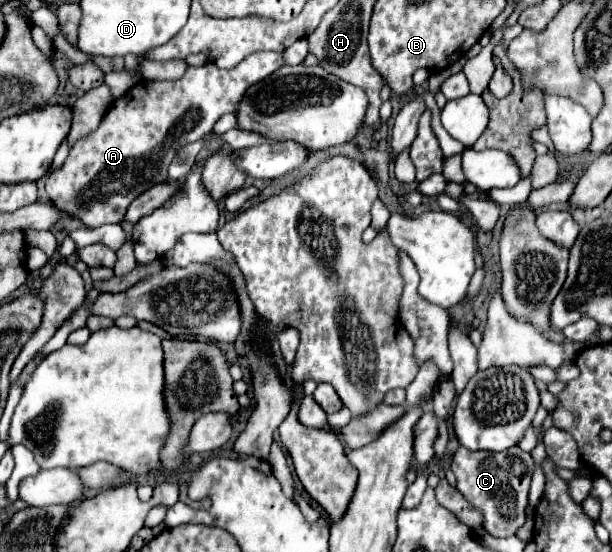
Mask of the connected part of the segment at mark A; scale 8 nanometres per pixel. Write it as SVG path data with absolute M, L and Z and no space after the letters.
M256 52L244 58L244 62L236 64L232 70L222 70L214 62L208 62L200 68L188 66L180 80L138 82L108 108L96 132L74 144L62 168L48 174L46 192L50 196L50 202L56 206L56 210L78 218L88 228L120 224L126 214L126 208L134 198L138 198L154 184L168 180L166 168L182 146L204 138L204 134L210 134L222 114L236 112L236 102L244 98L244 90L248 90L248 86L260 82L260 78L268 78L268 74L272 74L272 70L278 70L282 64L284 52Z

